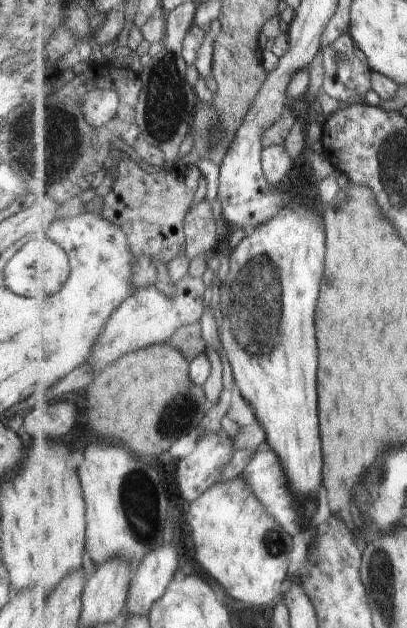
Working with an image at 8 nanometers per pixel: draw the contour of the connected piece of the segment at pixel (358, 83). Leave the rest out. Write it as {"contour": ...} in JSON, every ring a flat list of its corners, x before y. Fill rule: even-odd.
{"contour":[[352,32,344,33,323,49,325,82,323,90,337,100,356,103,374,89,373,69,357,55,360,45]]}

